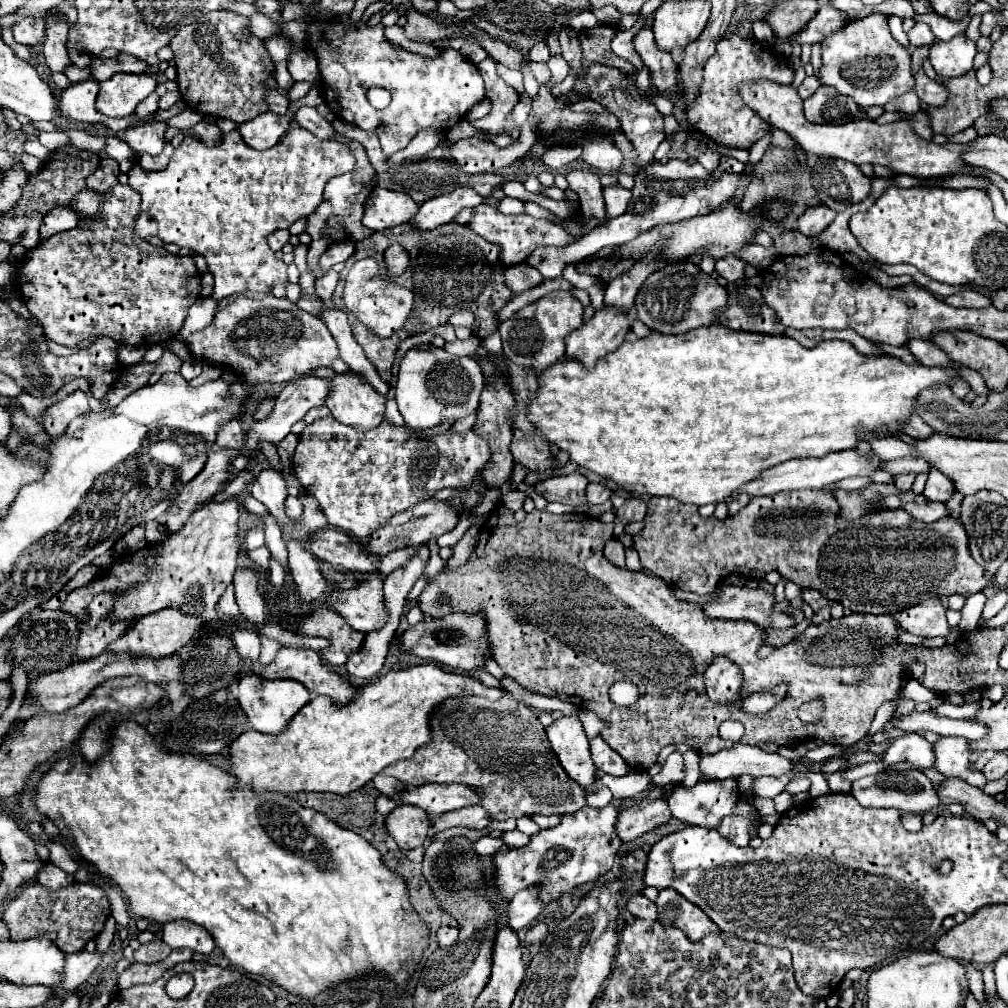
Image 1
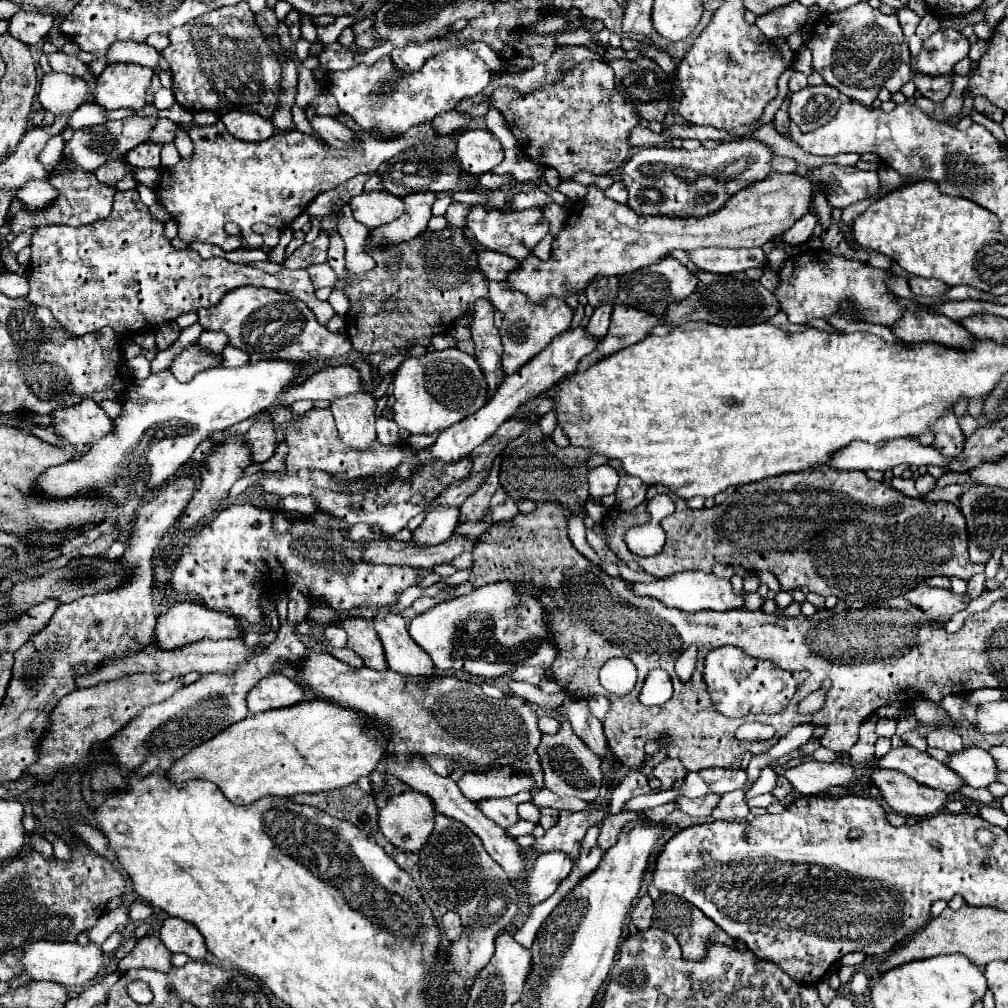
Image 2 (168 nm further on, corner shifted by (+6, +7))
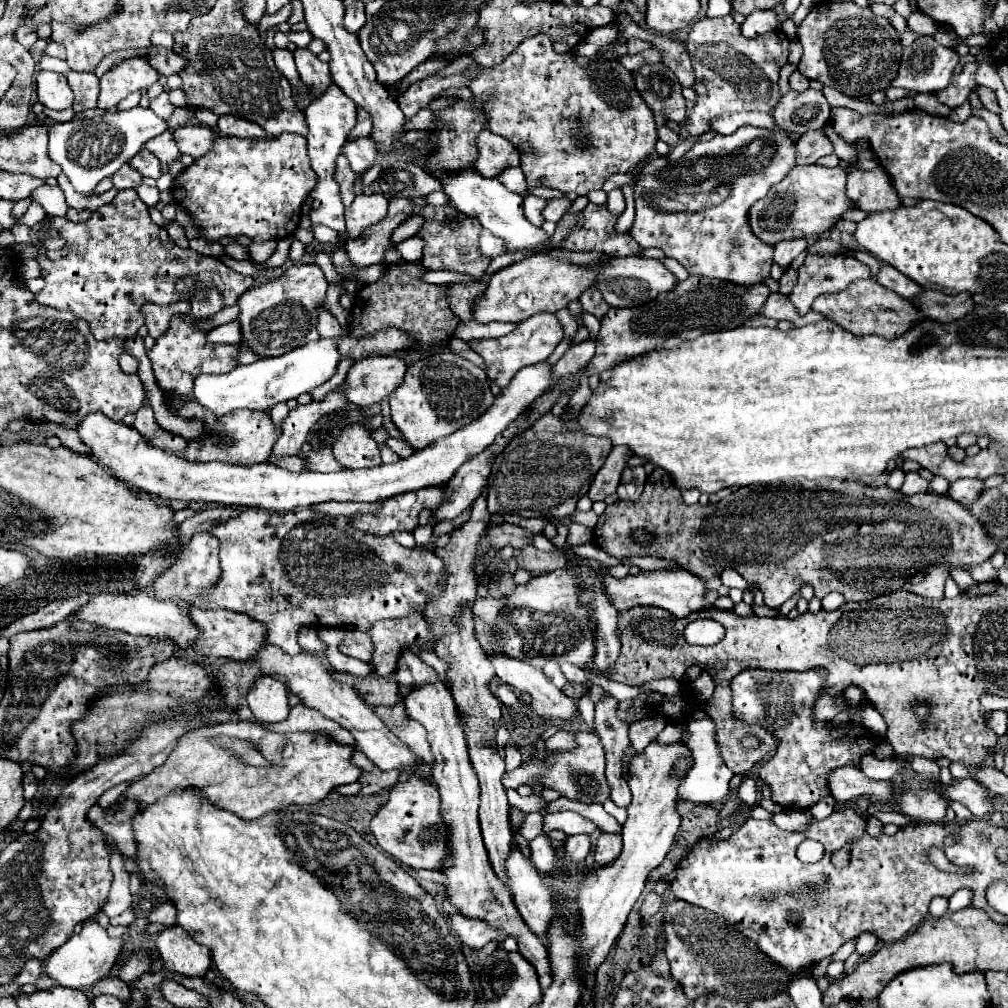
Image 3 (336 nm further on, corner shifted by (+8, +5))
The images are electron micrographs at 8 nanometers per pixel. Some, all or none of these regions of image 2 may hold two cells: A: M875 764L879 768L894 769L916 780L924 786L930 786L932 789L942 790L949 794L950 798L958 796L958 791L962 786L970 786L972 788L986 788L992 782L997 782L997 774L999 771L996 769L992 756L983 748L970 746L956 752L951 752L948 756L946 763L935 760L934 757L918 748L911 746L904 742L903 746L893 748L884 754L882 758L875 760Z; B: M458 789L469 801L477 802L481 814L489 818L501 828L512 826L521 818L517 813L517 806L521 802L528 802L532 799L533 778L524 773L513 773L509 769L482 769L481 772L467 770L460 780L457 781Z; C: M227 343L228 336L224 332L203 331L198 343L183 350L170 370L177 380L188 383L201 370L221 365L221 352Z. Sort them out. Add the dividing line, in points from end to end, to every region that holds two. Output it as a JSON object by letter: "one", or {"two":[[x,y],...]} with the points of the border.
{"A":{"two":[[944,765],[949,767],[965,784]]},"B":{"two":[[530,791],[520,790],[512,795],[488,797],[478,803]]},"C":{"two":[[198,343],[198,346],[203,351],[209,354],[220,355]]}}

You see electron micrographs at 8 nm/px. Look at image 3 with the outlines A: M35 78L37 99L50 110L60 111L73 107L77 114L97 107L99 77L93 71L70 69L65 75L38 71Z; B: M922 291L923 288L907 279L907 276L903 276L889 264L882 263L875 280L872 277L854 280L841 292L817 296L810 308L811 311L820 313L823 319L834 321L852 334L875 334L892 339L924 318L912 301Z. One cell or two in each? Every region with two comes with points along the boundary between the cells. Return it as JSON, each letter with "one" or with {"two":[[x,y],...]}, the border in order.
{"A":{"two":[[65,74],[70,90],[73,93],[73,106]]},"B":{"two":[[875,280],[902,297],[911,300]]}}

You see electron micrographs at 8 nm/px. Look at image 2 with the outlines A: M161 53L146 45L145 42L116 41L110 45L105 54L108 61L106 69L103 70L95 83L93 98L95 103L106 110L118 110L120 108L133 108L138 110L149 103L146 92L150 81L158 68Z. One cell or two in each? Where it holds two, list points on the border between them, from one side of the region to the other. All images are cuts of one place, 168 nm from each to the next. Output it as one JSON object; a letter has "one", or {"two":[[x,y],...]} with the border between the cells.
{"A":{"two":[[108,64],[116,62],[140,63],[149,66],[153,70]]}}

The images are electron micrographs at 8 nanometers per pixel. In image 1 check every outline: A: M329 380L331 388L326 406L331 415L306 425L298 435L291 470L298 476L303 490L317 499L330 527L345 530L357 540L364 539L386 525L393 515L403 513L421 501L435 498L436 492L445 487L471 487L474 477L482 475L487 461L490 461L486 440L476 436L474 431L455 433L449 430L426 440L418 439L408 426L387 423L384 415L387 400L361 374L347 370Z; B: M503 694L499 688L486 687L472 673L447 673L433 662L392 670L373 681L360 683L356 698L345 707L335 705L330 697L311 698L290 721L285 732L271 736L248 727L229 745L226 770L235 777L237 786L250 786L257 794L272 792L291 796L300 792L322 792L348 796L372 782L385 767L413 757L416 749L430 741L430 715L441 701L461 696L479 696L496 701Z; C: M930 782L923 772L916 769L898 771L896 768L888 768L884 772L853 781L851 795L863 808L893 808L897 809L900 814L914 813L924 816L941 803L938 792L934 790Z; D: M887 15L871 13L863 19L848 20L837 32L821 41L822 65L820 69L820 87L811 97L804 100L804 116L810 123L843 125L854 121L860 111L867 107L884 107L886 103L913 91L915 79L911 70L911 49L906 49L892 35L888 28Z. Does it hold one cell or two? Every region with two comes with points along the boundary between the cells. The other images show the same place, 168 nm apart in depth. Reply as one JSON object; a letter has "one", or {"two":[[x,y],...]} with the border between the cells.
{"A":{"two":[[331,413],[343,424],[363,430],[376,426],[384,419]]},"B":"one","C":"one","D":{"two":[[821,84],[833,86],[846,94],[860,110]]}}

